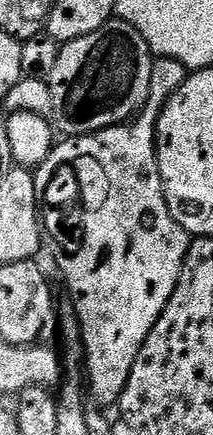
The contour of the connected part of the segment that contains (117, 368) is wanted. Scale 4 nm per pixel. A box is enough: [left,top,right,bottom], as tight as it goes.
[33,56,191,406]

